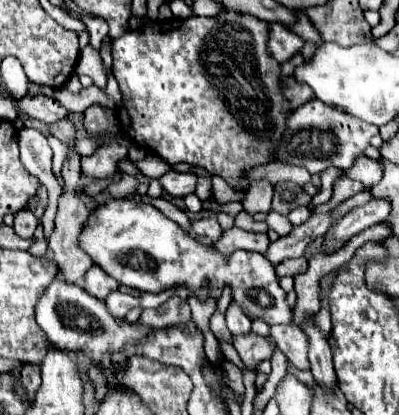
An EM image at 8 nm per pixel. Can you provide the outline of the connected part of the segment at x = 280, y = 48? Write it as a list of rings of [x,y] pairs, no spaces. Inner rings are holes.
[[[269,24],[269,40],[267,40],[267,50],[271,58],[275,58],[279,64],[287,62],[293,54],[297,54],[303,46],[303,38],[287,30],[285,26],[275,26]]]

